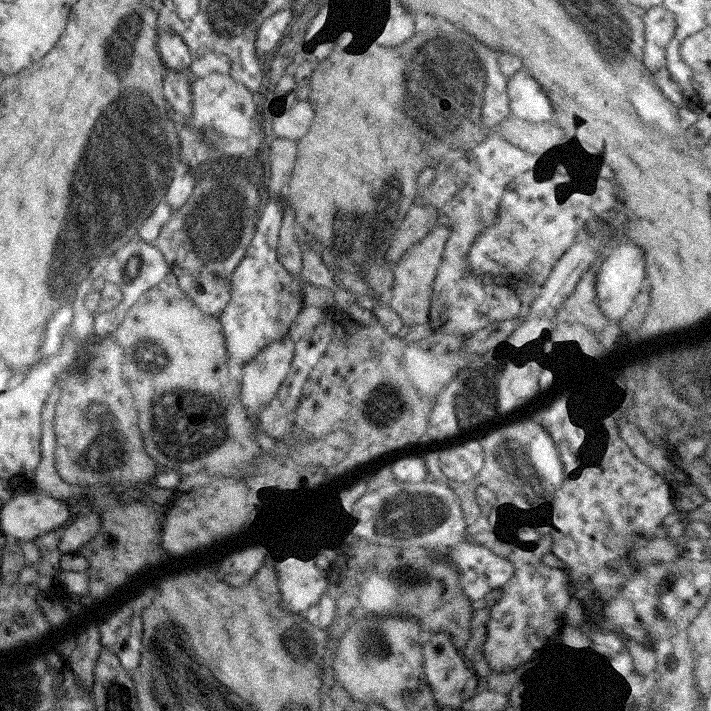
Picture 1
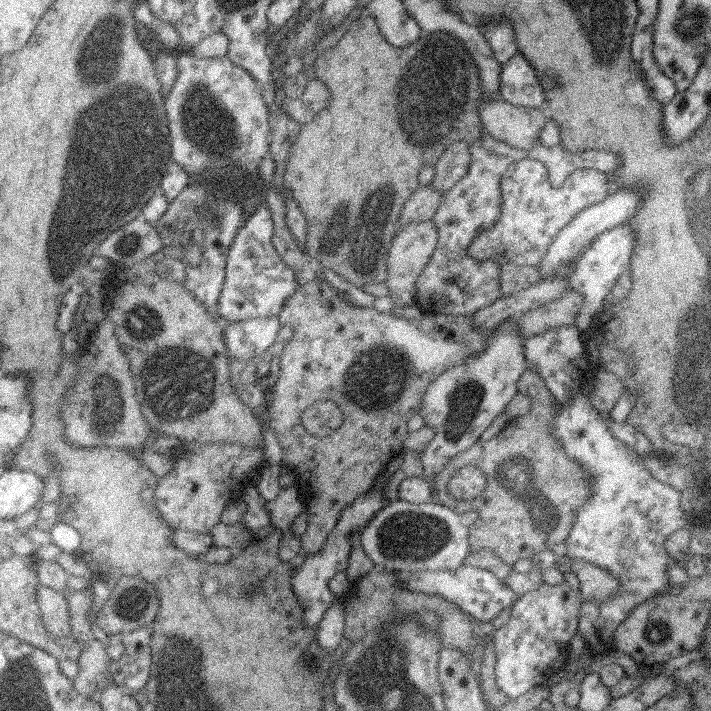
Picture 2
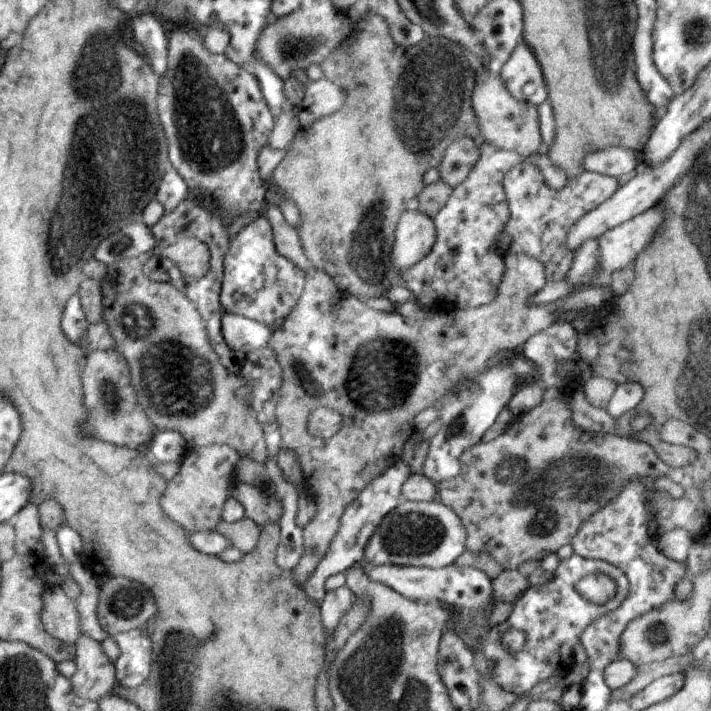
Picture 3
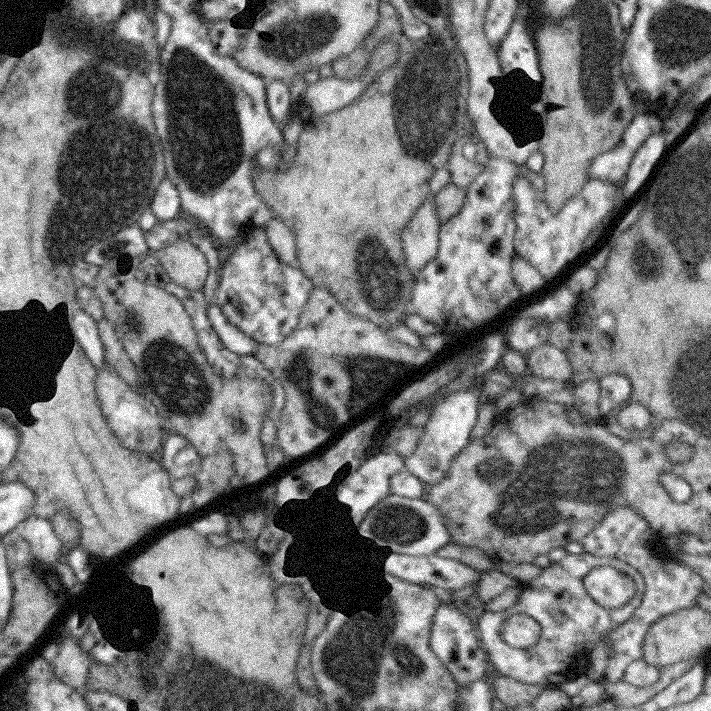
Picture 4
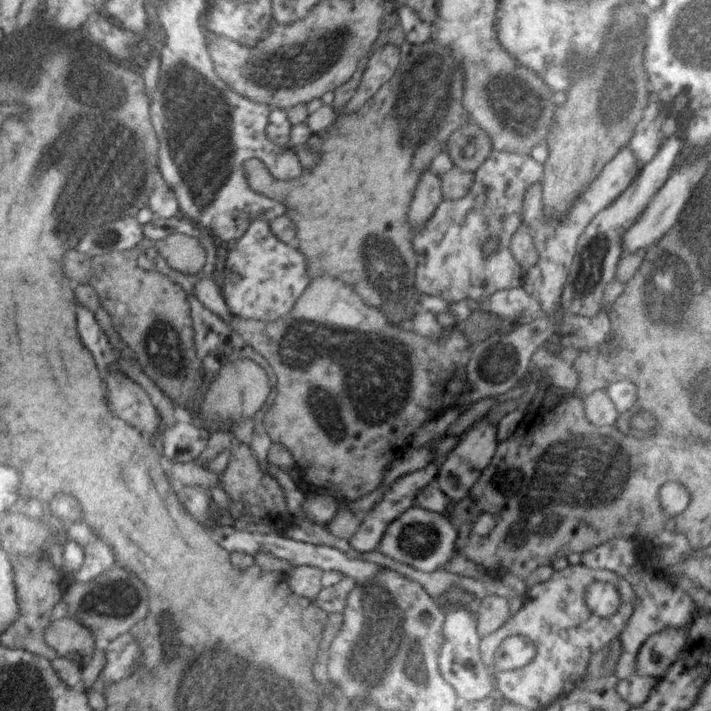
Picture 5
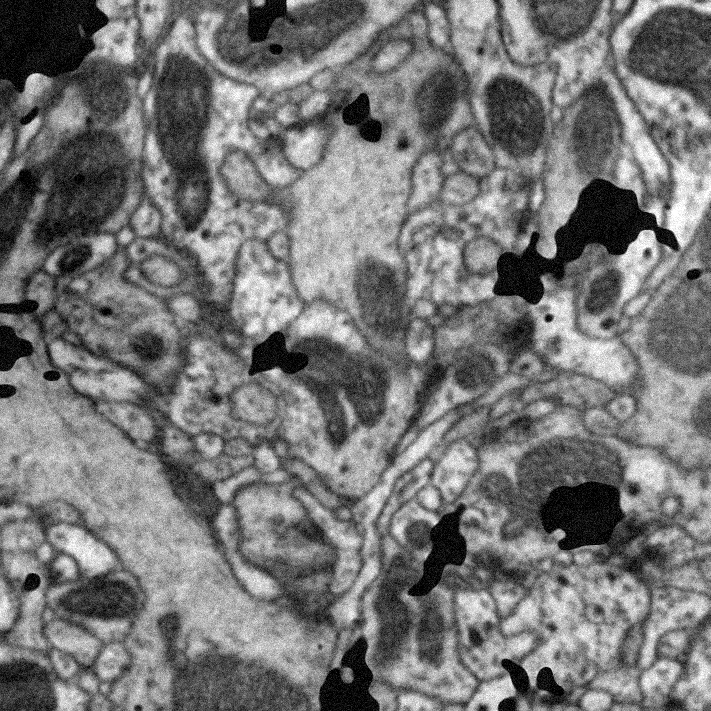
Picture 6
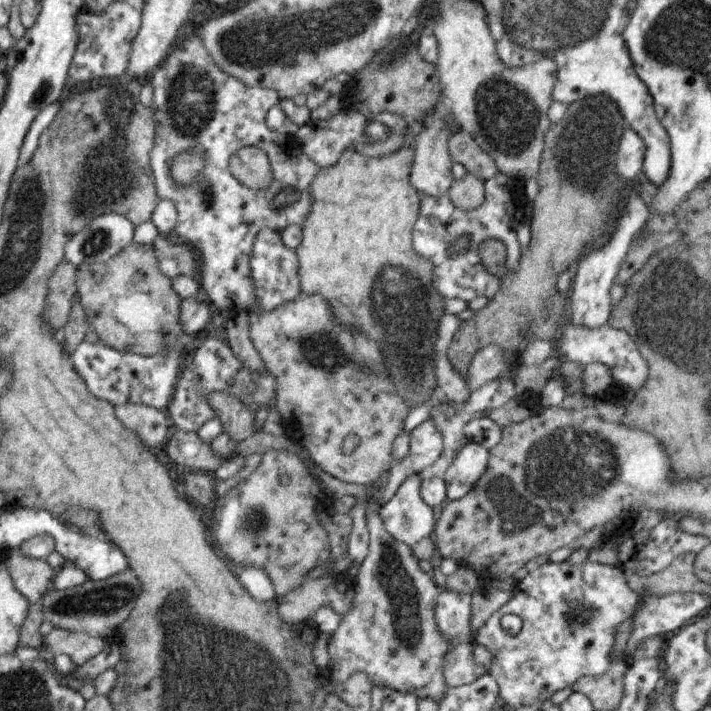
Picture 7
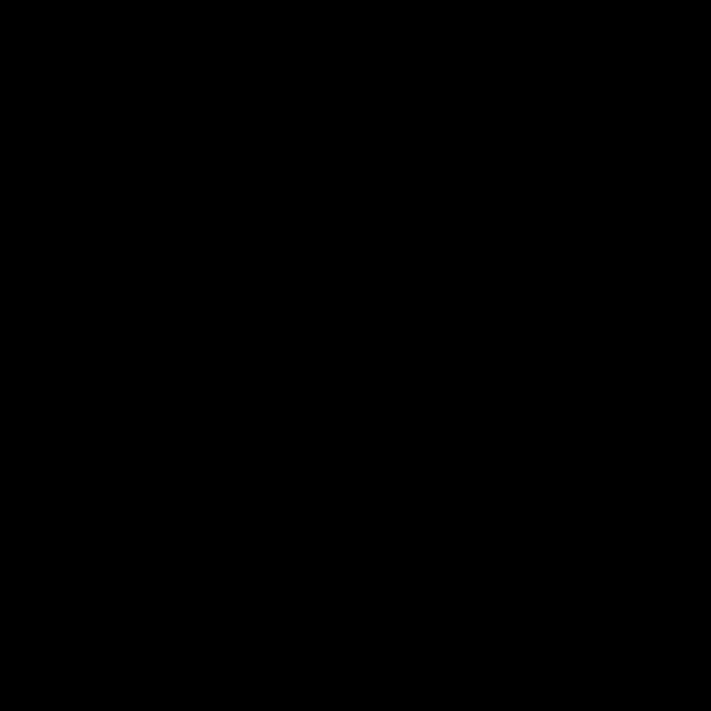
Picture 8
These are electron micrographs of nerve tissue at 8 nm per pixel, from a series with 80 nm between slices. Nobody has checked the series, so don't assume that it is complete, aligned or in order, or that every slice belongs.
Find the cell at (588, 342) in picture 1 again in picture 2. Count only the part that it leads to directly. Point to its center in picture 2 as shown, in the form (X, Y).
(559, 313)

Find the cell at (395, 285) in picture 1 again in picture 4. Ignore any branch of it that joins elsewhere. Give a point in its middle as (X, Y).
(419, 238)

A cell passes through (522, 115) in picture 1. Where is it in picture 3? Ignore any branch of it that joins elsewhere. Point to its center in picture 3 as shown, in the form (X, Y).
(521, 75)

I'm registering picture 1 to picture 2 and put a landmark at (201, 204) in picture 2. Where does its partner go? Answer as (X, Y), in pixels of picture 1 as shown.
(203, 223)

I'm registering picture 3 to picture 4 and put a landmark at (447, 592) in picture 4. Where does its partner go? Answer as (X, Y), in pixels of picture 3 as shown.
(452, 606)

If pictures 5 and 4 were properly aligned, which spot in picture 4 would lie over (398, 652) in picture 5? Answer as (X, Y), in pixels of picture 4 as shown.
(384, 635)

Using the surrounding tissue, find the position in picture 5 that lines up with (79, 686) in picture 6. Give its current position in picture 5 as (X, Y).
(79, 690)

